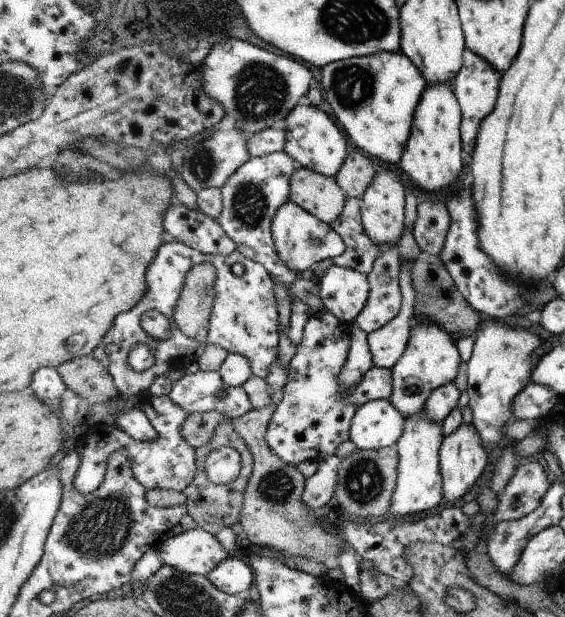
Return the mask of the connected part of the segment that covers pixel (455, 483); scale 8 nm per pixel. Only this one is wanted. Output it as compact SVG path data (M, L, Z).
M462 423L453 433L444 438L443 445L440 447L440 472L443 477L445 505L461 499L469 491L485 469L488 454L489 451L485 449L485 443L482 443L482 437L473 423Z

